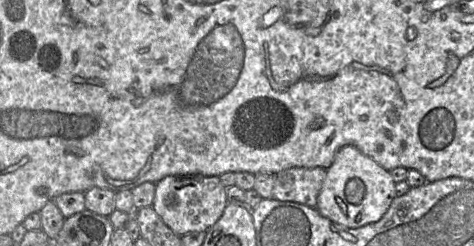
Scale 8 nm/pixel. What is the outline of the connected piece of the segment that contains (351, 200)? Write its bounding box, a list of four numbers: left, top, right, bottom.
[317,146,396,228]

